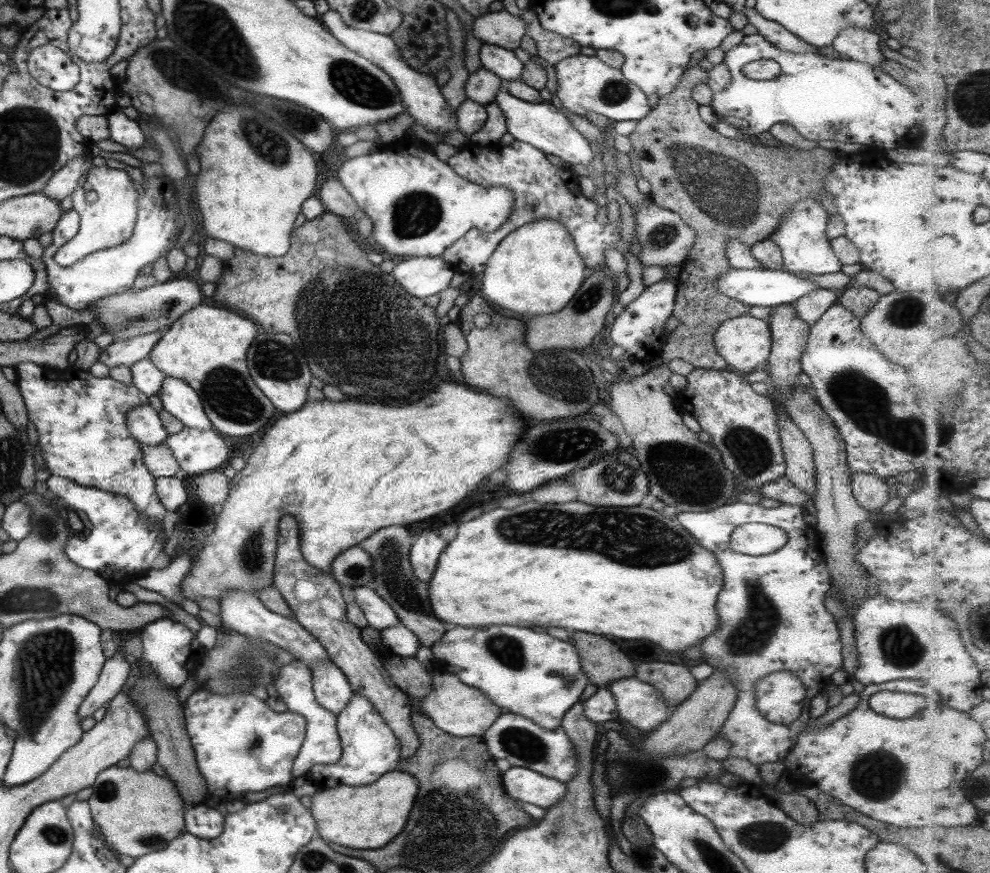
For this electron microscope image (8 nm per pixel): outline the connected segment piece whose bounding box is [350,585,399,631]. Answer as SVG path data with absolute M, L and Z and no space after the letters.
M359 586L359 588L350 588L353 593L353 601L362 611L362 615L369 627L381 631L389 626L398 624L395 612L385 603L375 591L369 586Z

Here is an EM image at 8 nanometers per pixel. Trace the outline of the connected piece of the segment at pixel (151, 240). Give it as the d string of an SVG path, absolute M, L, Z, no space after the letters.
M164 174L145 178L140 185L143 192L137 195L137 217L129 239L117 246L92 252L67 267L57 265L54 254L59 247L75 236L79 214L73 209L61 213L59 222L51 231L52 243L44 248L42 256L48 286L53 290L57 303L79 311L99 298L121 294L131 288L143 266L153 264L159 256L166 256L171 250L178 238L175 225L175 185Z

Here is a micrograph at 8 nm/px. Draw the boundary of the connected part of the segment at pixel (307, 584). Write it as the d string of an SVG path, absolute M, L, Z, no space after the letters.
M285 514L278 520L276 556L272 568L271 586L280 592L297 621L325 649L327 658L343 672L354 694L365 696L377 710L389 730L397 737L400 758L409 758L417 750L417 734L409 724L410 697L393 684L375 653L361 640L360 628L346 617L346 604L339 593L341 585L329 574L305 562L300 551L300 532L296 520Z

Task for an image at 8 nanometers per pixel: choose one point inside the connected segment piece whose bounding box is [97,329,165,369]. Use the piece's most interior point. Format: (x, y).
(123, 352)

